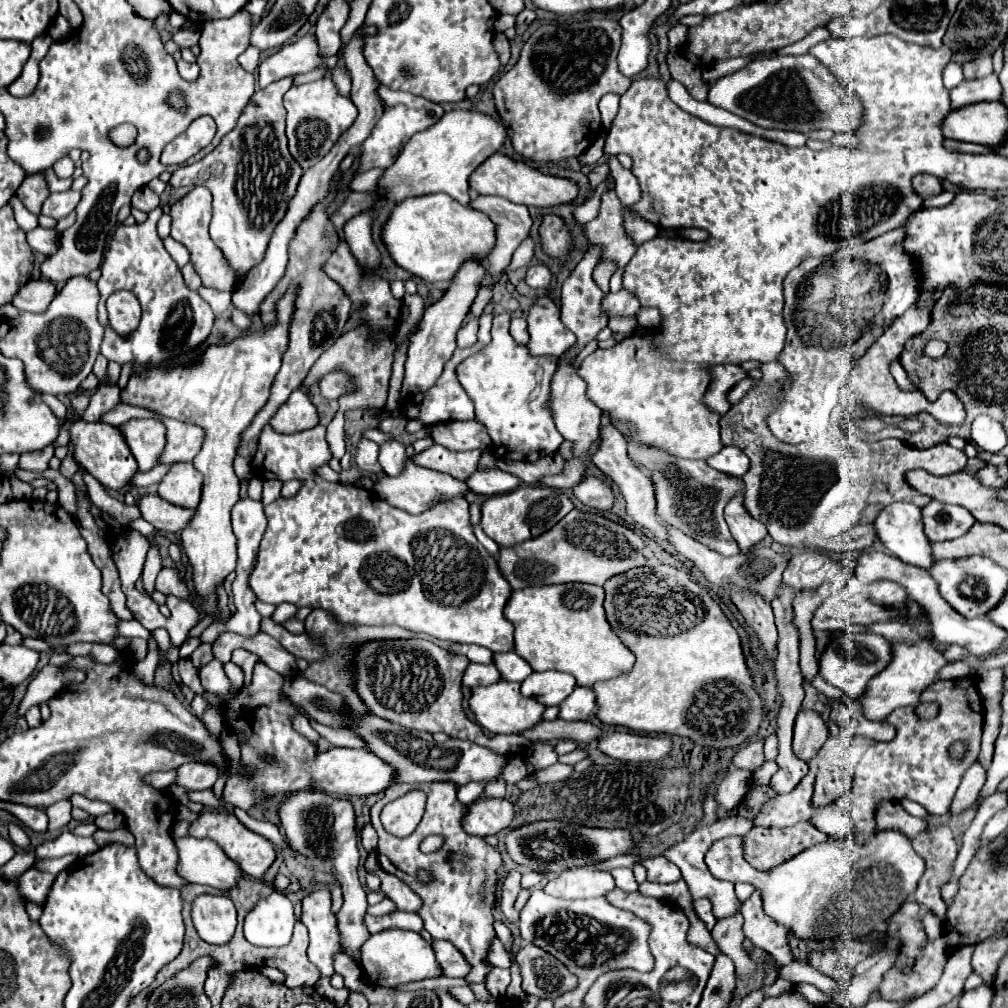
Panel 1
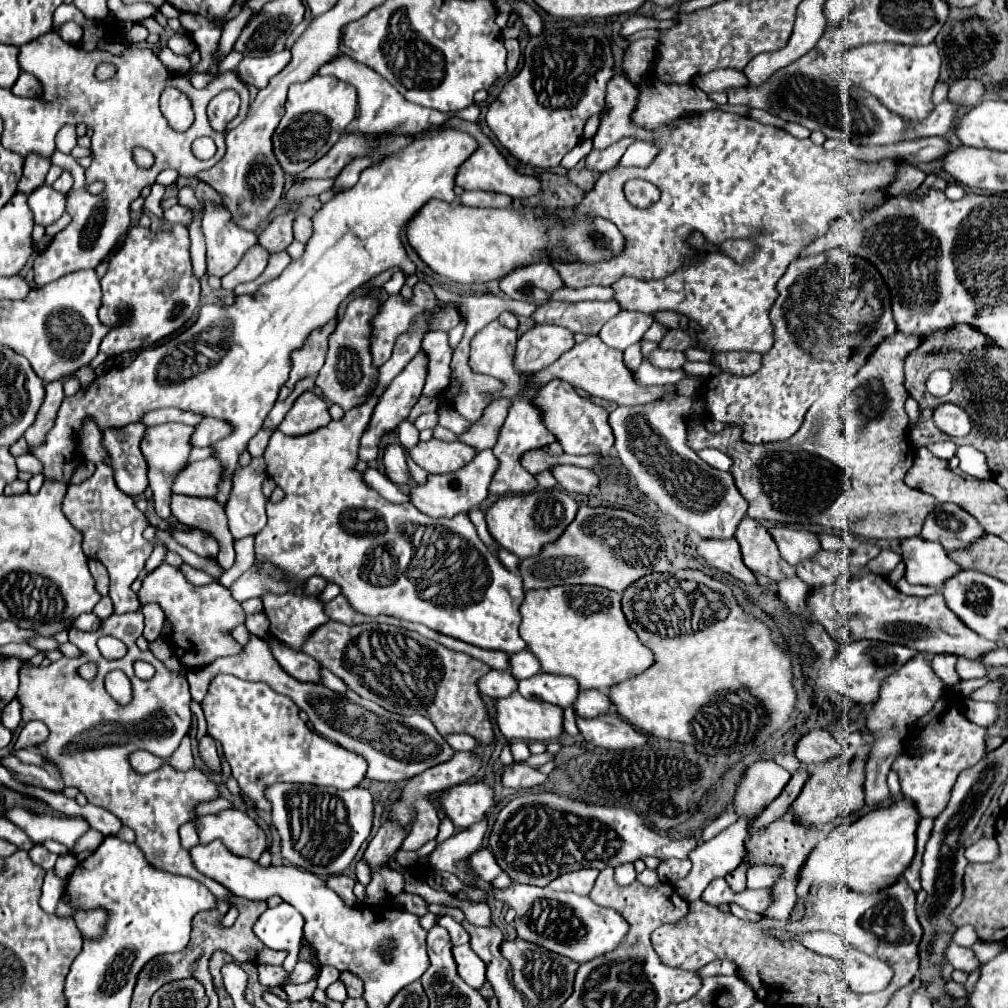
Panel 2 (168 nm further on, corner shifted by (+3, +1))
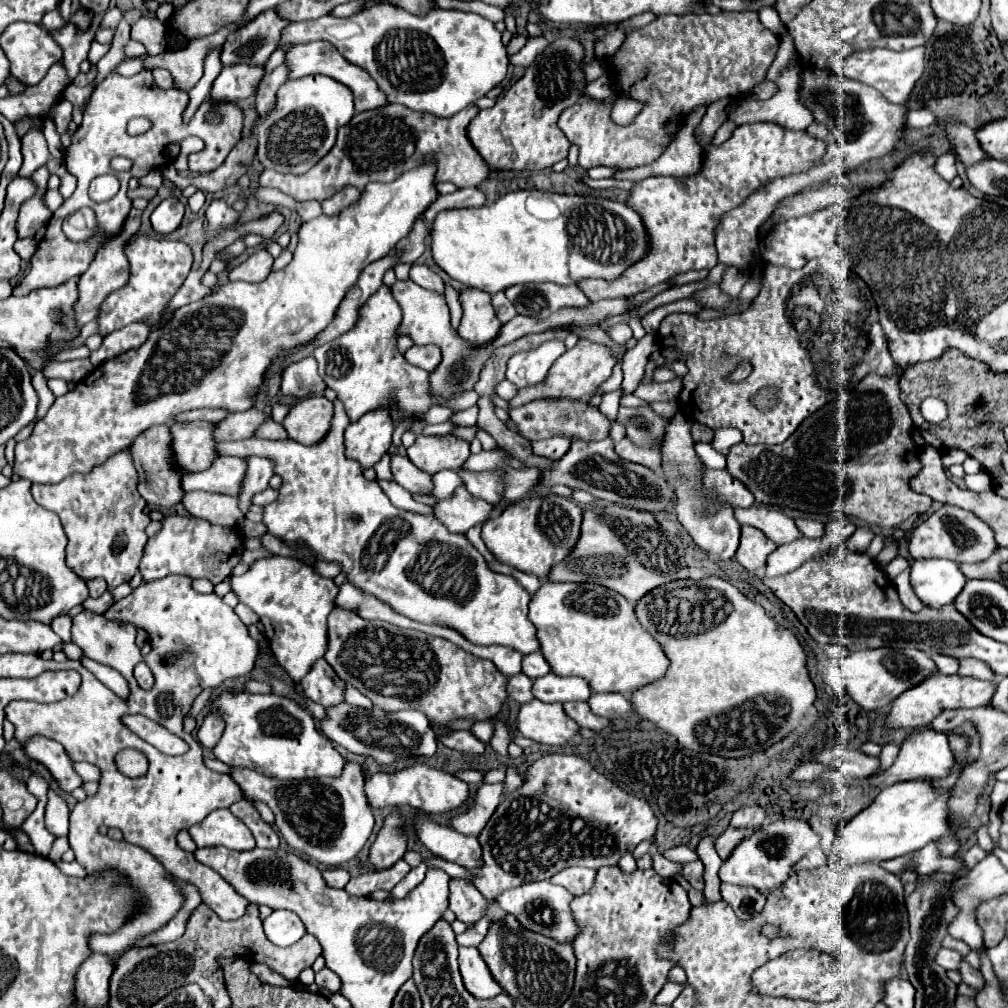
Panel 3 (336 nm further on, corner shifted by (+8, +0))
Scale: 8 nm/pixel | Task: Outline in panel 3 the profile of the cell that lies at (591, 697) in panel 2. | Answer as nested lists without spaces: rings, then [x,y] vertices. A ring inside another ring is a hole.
[[[592,694],[588,698],[588,706],[594,714],[606,716],[606,718],[620,718],[624,712],[632,710],[630,700],[626,694]]]

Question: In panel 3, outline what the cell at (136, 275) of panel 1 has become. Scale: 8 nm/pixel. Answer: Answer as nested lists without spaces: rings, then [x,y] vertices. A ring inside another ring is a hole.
[[[136,236],[126,244],[124,254],[130,264],[130,278],[126,286],[108,294],[98,310],[98,316],[96,316],[98,332],[96,334],[100,334],[102,338],[134,322],[150,322],[158,326],[162,322],[162,316],[172,296],[182,286],[182,282],[186,280],[192,268],[192,250],[182,240]]]

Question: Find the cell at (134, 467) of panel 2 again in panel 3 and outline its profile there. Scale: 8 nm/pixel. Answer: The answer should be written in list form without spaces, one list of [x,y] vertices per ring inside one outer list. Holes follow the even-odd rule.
[[[152,426],[146,432],[138,434],[132,444],[126,450],[132,456],[132,462],[138,472],[138,492],[140,496],[158,506],[172,506],[180,502],[180,496],[184,494],[180,488],[180,474],[172,468],[170,462],[170,430],[168,426]]]

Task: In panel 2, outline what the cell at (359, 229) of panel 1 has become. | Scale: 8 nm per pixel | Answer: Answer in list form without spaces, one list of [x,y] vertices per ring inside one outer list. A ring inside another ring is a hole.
[[[445,129],[445,131],[435,131],[431,135],[419,137],[401,153],[385,159],[379,165],[367,167],[353,189],[341,191],[311,217],[313,233],[305,247],[303,257],[299,261],[289,263],[289,267],[277,279],[263,283],[253,295],[239,295],[235,303],[229,307],[201,305],[199,317],[191,327],[187,327],[185,331],[181,331],[179,335],[175,335],[173,339],[157,347],[141,349],[127,367],[115,365],[107,373],[97,377],[93,383],[89,383],[87,389],[77,391],[73,397],[65,397],[57,411],[55,423],[45,437],[45,443],[41,443],[39,447],[29,447],[29,453],[43,463],[43,477],[51,481],[69,483],[71,475],[83,461],[77,441],[79,441],[79,431],[87,419],[95,421],[95,425],[103,433],[107,429],[119,429],[129,423],[137,423],[149,411],[155,411],[161,407],[177,407],[183,411],[199,411],[205,417],[231,421],[233,435],[213,445],[215,457],[221,459],[225,467],[225,479],[221,481],[219,493],[215,499],[219,503],[227,503],[229,489],[231,489],[231,475],[239,465],[239,455],[247,447],[249,439],[263,427],[265,415],[271,411],[273,403],[277,401],[277,393],[289,375],[291,353],[305,345],[305,339],[311,335],[311,331],[323,327],[323,323],[329,323],[333,317],[337,317],[337,309],[345,301],[345,297],[353,289],[369,281],[371,277],[391,267],[400,267],[406,277],[415,273],[416,267],[407,257],[401,235],[405,233],[415,213],[427,201],[431,199],[441,199],[447,203],[455,201],[453,185],[455,185],[457,169],[475,149],[477,149],[477,143],[473,141],[471,135],[455,129]],[[185,369],[205,369],[205,371],[195,371],[195,375],[189,377],[187,375],[189,371]]]

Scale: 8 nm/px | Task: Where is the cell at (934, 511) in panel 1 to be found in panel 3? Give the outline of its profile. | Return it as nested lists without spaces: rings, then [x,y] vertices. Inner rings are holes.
[[[942,504],[936,512],[926,516],[922,524],[918,524],[910,534],[910,554],[912,558],[920,556],[940,556],[952,562],[980,562],[986,560],[996,548],[994,532],[972,512]]]

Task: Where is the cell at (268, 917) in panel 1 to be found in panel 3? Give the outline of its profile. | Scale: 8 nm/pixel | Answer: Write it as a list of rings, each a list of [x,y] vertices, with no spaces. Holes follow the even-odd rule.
[[[274,910],[264,920],[264,932],[266,938],[276,946],[292,946],[306,934],[302,920],[288,910]]]

